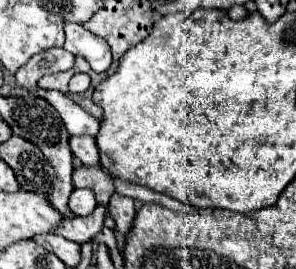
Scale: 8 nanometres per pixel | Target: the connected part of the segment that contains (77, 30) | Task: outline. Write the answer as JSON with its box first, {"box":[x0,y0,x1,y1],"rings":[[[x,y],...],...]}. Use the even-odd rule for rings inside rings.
{"box":[63,23,111,73],"rings":[[[65,23],[63,47],[74,55],[85,57],[95,73],[105,73],[111,65],[111,49],[105,39],[85,31],[79,23]]]}

